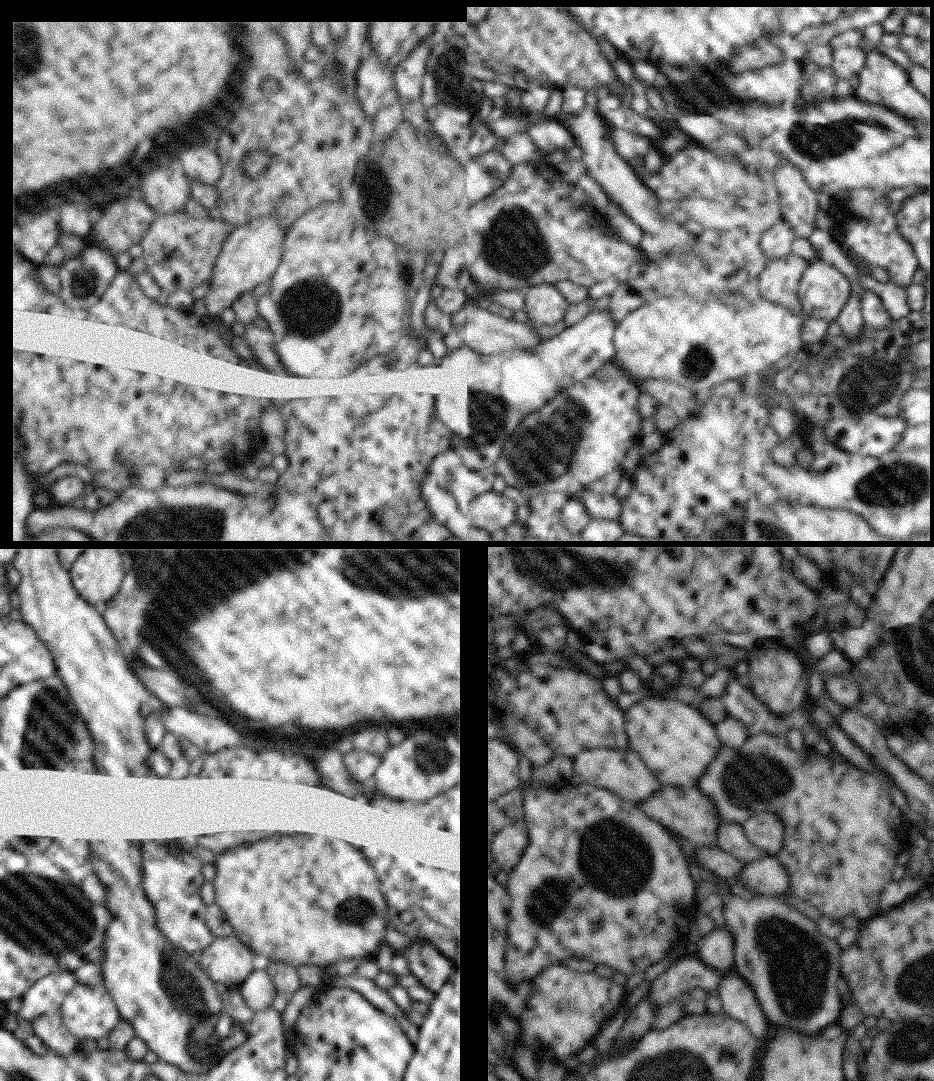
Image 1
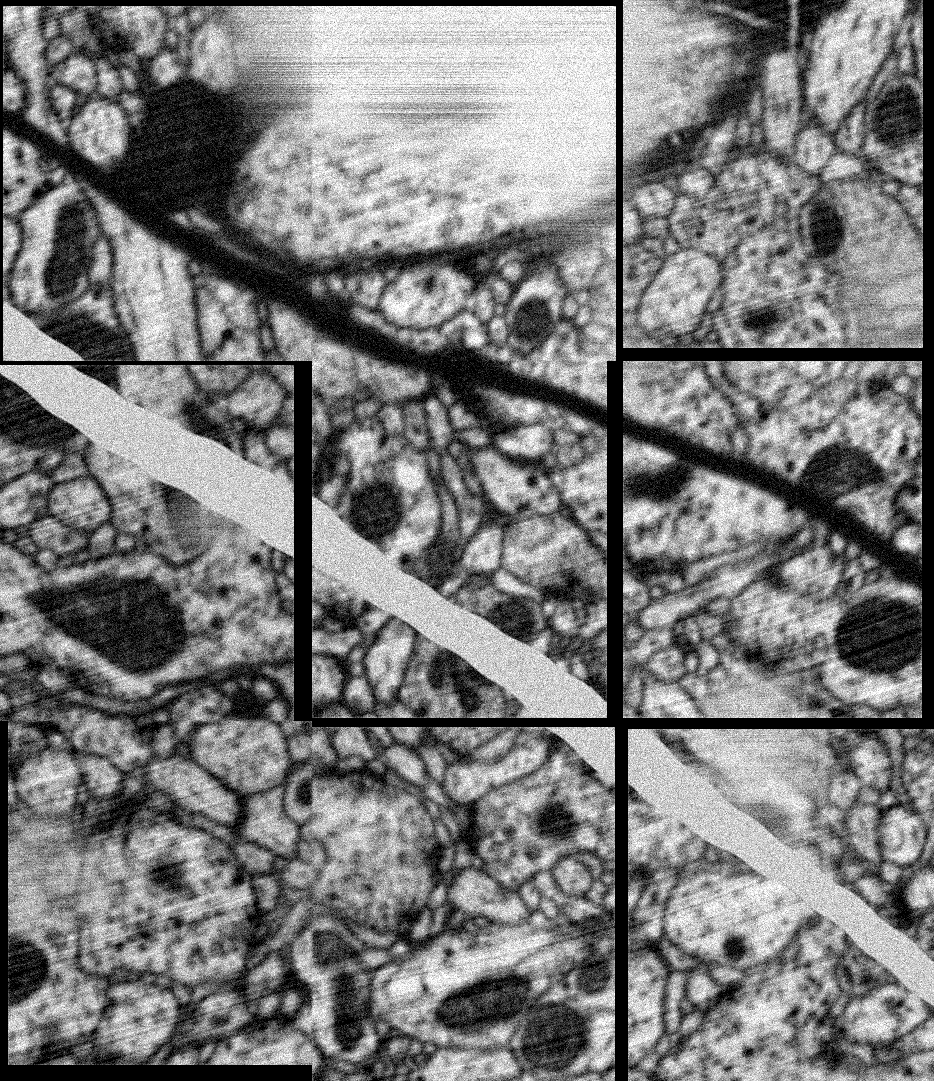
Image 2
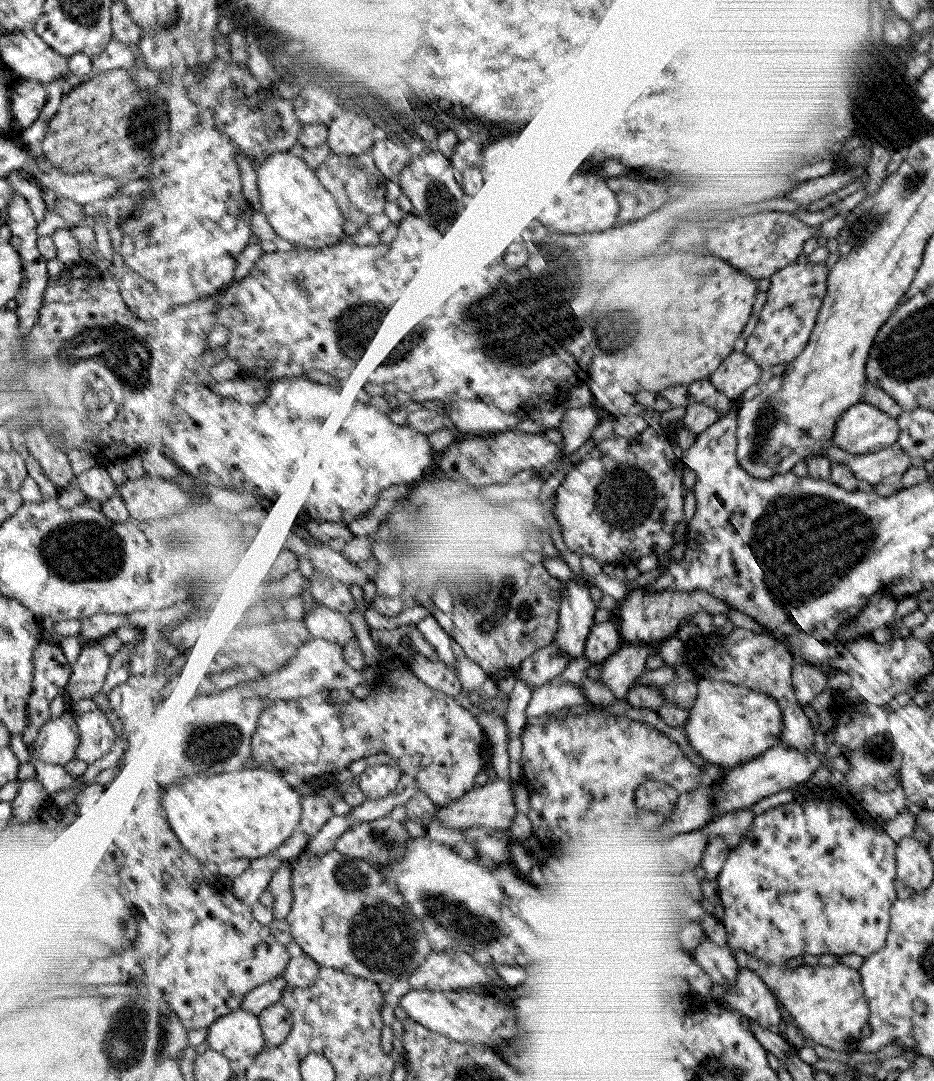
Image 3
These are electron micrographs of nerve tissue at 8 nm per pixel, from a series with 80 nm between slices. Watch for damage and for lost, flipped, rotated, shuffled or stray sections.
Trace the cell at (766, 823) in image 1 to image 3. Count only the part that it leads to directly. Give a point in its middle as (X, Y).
(657, 797)

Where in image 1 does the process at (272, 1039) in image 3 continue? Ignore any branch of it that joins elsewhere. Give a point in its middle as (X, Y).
(598, 535)

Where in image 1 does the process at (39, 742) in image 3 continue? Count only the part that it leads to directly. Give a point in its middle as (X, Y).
(824, 290)

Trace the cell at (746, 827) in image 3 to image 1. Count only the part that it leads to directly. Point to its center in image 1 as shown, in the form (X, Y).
(711, 859)

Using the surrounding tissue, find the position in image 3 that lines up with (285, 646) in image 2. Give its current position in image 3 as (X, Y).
(673, 586)

